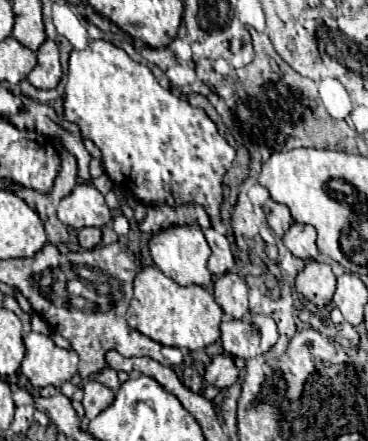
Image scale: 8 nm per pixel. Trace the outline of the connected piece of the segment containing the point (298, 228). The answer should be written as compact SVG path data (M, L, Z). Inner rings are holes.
M294 222L288 232L282 236L284 246L302 260L314 260L318 256L318 248L316 248L316 232L312 226L306 224L298 224Z

